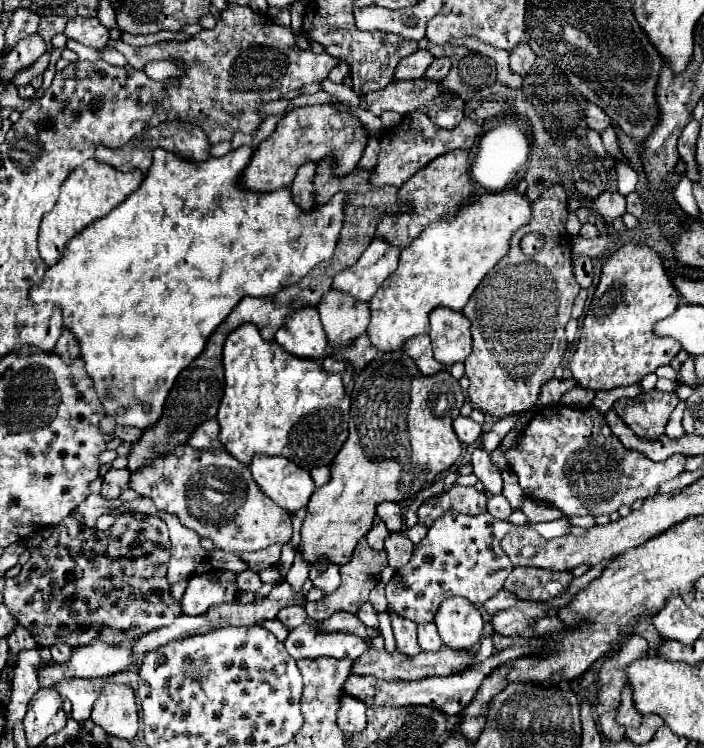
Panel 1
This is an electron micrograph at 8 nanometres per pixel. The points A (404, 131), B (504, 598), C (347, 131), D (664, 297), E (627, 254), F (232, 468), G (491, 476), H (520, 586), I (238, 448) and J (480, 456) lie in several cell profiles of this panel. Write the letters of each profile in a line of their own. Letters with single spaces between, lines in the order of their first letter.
A
B
C
D E
F
G J
H
I

